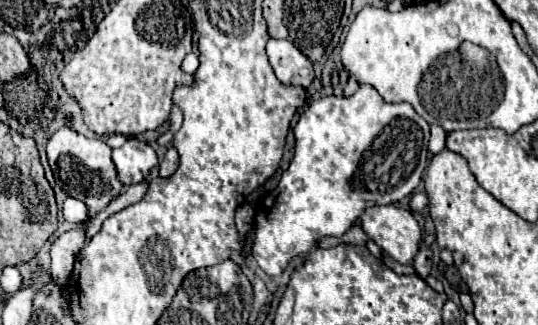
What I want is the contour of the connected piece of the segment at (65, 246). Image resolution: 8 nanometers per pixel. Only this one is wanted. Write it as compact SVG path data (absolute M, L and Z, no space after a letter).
M88 228L68 230L52 242L52 246L50 246L50 258L52 258L50 272L52 272L52 278L56 284L60 284L60 286L68 284L68 276L70 276L74 258L86 244L86 230Z

